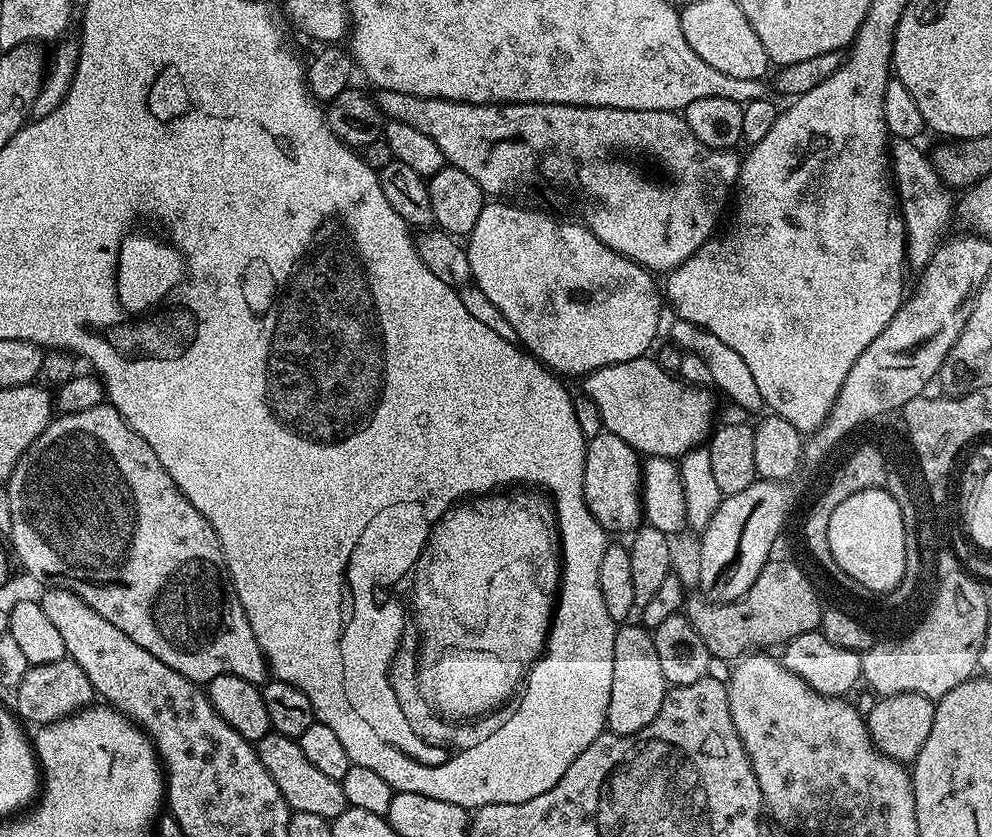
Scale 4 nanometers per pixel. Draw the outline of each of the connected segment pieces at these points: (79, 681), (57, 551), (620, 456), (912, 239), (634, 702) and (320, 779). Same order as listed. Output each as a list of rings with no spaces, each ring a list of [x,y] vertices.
[[[67,658],[58,662],[33,664],[28,672],[15,685],[16,708],[14,712],[21,721],[29,720],[32,726],[53,724],[56,720],[65,720],[83,708],[89,707],[97,699],[90,678],[86,678],[86,670],[78,666],[78,662]]]
[[[105,402],[94,406],[90,410],[81,412],[65,412],[57,415],[51,424],[38,434],[38,438],[22,454],[18,466],[12,472],[12,477],[6,481],[11,499],[11,521],[13,528],[10,533],[11,549],[14,556],[20,559],[20,564],[36,580],[45,580],[45,585],[57,588],[68,588],[86,606],[98,610],[106,622],[118,626],[130,642],[142,646],[158,662],[166,662],[170,670],[190,678],[196,684],[204,686],[219,675],[237,675],[238,678],[245,679],[246,682],[260,686],[269,679],[270,669],[267,660],[264,659],[264,651],[258,646],[254,638],[254,630],[250,630],[250,622],[246,618],[246,610],[242,610],[242,602],[238,602],[238,594],[232,585],[232,579],[226,566],[226,558],[222,554],[222,546],[218,542],[218,534],[210,526],[210,522],[204,517],[195,506],[182,494],[166,474],[166,466],[158,462],[158,454],[137,432],[128,425],[126,418],[119,410]]]
[[[601,430],[587,441],[584,449],[582,470],[582,494],[590,514],[609,534],[625,532],[631,534],[642,524],[642,460],[636,449],[631,448],[622,438]]]
[[[896,140],[890,148],[890,171],[894,181],[894,187],[898,197],[898,207],[901,216],[904,217],[904,235],[906,237],[906,260],[909,265],[912,264],[917,270],[923,270],[930,262],[932,255],[942,243],[944,231],[948,228],[948,223],[954,220],[954,196],[943,178],[936,172],[931,159],[927,155],[916,149],[917,145],[911,140]]]
[[[636,622],[617,627],[614,638],[614,682],[610,682],[607,731],[629,736],[650,726],[658,710],[662,710],[662,702],[669,687],[658,662],[658,650],[654,650],[651,631]]]
[[[269,731],[256,741],[255,746],[262,766],[266,766],[266,774],[274,778],[278,790],[282,790],[282,798],[286,798],[288,807],[293,812],[318,814],[322,818],[333,821],[348,808],[348,799],[340,781],[329,778],[312,765],[306,754],[302,754],[299,739]]]

